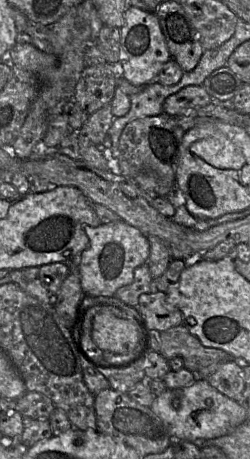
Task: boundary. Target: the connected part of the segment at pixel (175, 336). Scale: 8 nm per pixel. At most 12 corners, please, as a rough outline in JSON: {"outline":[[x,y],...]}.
{"outline":[[184,325],[159,336],[160,354],[197,373],[233,359],[205,347]]}

